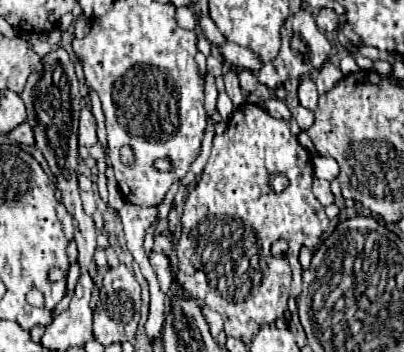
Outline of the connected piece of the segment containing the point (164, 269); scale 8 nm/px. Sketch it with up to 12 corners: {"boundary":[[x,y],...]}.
{"boundary":[[148,253],[158,275],[160,289],[168,293],[172,285],[170,259],[162,253]]}

